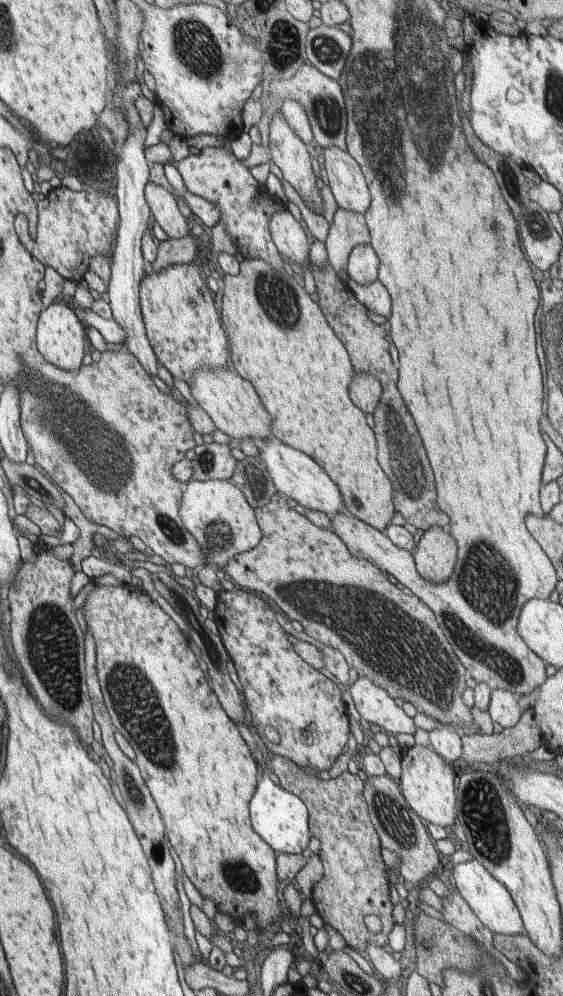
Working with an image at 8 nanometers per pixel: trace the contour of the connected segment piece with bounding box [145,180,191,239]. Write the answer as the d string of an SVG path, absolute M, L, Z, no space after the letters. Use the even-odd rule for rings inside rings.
M149 180L145 186L145 199L151 210L152 222L158 222L170 239L181 239L191 234L191 220L180 213L177 199L166 188Z

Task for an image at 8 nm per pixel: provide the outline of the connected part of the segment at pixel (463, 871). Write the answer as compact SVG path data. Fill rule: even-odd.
M476 859L457 864L450 871L448 879L451 887L462 895L482 924L493 934L514 936L524 932L522 917L507 888Z

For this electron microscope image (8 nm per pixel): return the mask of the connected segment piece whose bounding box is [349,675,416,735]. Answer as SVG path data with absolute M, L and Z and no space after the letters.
M359 676L349 691L361 718L380 726L387 734L405 732L414 735L416 727L413 719L396 704L395 698L368 677Z

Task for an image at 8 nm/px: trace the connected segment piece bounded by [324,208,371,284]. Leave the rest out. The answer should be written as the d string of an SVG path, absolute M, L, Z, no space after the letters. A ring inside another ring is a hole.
M339 208L335 212L332 224L329 225L329 233L324 242L327 248L326 258L331 268L348 284L351 281L348 274L344 273L344 268L347 266L352 249L371 242L365 217L366 215L362 213Z

